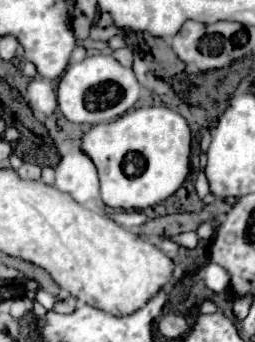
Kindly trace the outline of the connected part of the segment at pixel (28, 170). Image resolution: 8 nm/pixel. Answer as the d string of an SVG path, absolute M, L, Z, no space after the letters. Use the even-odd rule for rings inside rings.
M23 162L23 166L17 170L17 174L25 180L39 180L41 176L41 168L37 164L31 164L31 162Z

